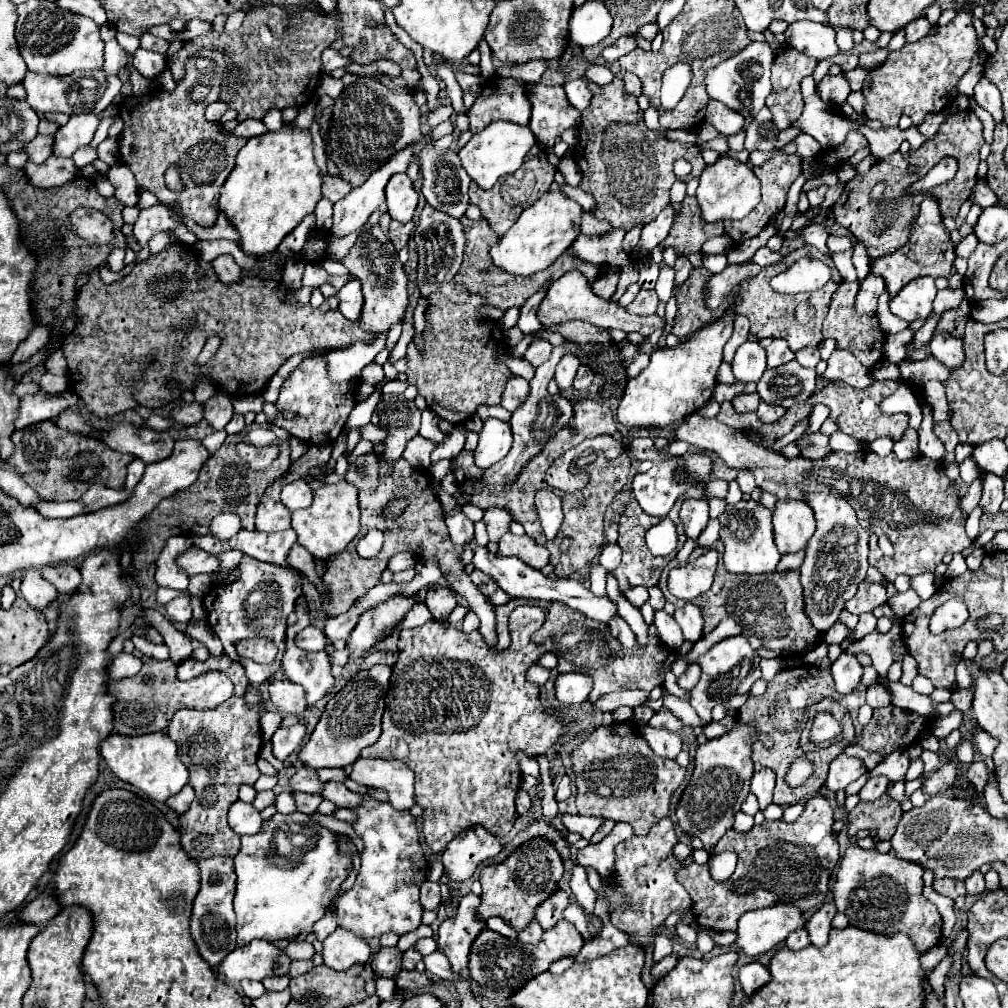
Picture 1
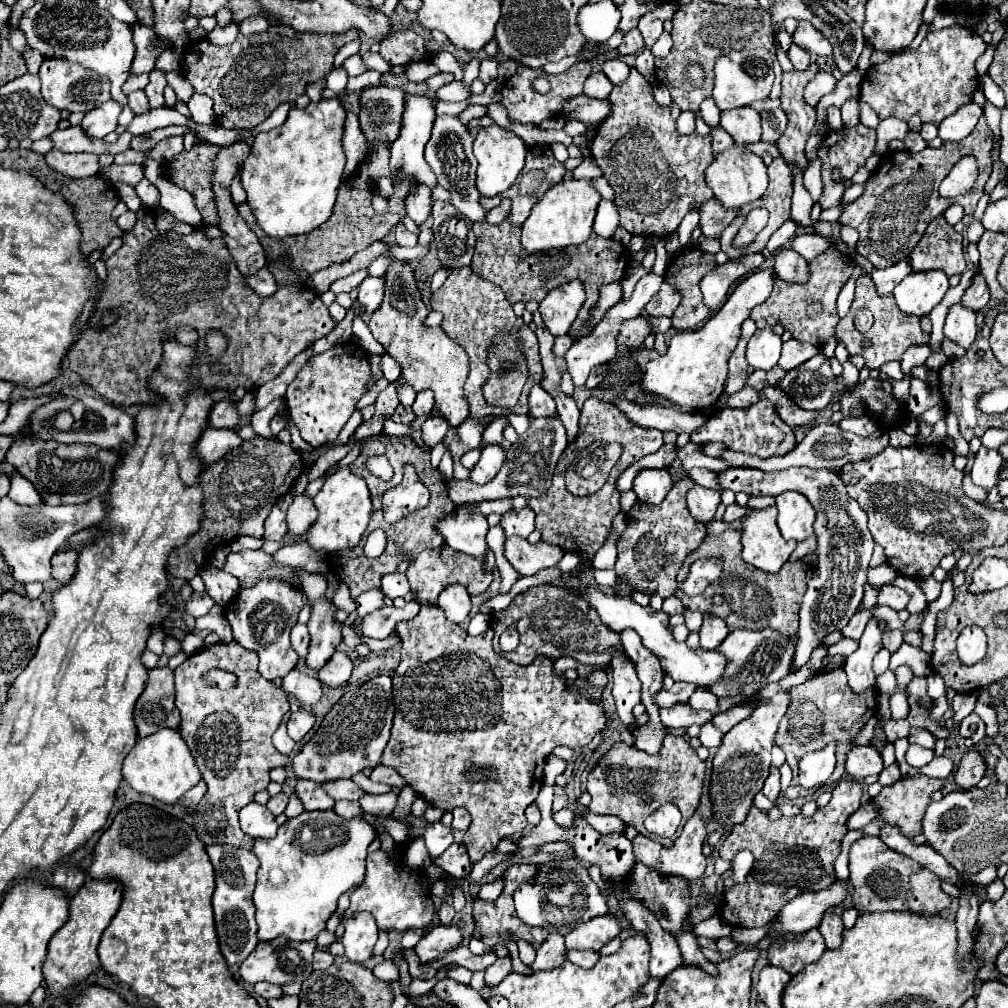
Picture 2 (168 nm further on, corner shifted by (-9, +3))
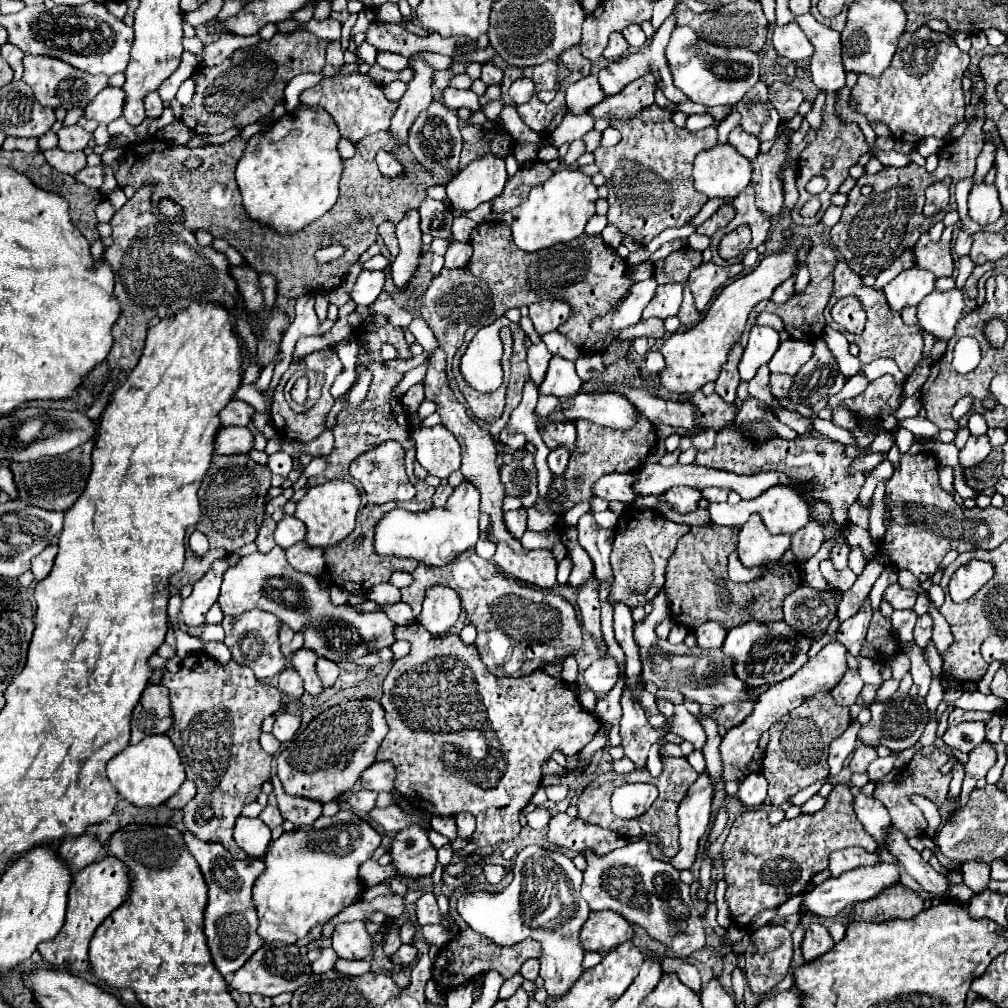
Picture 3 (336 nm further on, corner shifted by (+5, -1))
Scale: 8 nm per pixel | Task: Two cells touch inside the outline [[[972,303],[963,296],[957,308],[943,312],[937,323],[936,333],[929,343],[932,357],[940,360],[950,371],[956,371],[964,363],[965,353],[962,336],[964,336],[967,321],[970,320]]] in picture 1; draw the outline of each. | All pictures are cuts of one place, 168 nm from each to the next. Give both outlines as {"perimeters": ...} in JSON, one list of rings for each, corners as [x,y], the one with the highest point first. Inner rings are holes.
{"perimeters":[[[[965,295],[957,308],[951,308],[943,312],[937,323],[936,331],[946,331],[950,335],[956,336],[956,338],[962,338],[965,333],[967,321],[970,320],[971,311],[972,303],[967,298],[967,295]]],[[[936,331],[929,343],[932,357],[940,360],[950,371],[956,371],[964,363],[965,353],[962,338],[950,335],[946,331]]]]}

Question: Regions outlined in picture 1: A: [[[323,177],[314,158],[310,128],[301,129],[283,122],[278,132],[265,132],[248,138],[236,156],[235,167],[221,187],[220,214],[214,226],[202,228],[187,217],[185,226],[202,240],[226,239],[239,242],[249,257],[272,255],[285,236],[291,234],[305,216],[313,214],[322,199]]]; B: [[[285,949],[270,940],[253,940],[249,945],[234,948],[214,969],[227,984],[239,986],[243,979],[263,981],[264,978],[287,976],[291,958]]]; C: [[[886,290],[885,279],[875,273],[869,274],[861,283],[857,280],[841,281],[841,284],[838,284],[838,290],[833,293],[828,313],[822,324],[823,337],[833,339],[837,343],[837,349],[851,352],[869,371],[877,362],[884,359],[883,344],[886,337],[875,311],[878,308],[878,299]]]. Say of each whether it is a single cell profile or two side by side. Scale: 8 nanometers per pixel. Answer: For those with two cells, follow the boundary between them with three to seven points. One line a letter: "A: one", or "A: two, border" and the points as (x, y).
A: two, border (220, 213), (223, 212), (233, 225), (237, 231), (239, 241)
B: one
C: two, border (860, 283), (854, 300), (854, 308), (859, 313), (874, 312)

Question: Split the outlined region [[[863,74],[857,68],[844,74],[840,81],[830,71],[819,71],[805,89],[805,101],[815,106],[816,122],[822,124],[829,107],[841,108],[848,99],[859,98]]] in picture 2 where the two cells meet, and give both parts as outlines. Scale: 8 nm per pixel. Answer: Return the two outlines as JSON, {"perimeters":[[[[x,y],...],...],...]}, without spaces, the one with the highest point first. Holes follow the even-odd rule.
{"perimeters":[[[[857,68],[851,69],[849,74],[844,74],[838,81],[833,93],[824,95],[815,106],[816,122],[822,124],[826,119],[829,107],[841,108],[848,99],[859,98],[863,74]]],[[[819,71],[814,80],[806,86],[805,101],[809,102],[809,105],[816,106],[824,95],[836,90],[837,83],[836,77],[833,77],[830,71]]]]}

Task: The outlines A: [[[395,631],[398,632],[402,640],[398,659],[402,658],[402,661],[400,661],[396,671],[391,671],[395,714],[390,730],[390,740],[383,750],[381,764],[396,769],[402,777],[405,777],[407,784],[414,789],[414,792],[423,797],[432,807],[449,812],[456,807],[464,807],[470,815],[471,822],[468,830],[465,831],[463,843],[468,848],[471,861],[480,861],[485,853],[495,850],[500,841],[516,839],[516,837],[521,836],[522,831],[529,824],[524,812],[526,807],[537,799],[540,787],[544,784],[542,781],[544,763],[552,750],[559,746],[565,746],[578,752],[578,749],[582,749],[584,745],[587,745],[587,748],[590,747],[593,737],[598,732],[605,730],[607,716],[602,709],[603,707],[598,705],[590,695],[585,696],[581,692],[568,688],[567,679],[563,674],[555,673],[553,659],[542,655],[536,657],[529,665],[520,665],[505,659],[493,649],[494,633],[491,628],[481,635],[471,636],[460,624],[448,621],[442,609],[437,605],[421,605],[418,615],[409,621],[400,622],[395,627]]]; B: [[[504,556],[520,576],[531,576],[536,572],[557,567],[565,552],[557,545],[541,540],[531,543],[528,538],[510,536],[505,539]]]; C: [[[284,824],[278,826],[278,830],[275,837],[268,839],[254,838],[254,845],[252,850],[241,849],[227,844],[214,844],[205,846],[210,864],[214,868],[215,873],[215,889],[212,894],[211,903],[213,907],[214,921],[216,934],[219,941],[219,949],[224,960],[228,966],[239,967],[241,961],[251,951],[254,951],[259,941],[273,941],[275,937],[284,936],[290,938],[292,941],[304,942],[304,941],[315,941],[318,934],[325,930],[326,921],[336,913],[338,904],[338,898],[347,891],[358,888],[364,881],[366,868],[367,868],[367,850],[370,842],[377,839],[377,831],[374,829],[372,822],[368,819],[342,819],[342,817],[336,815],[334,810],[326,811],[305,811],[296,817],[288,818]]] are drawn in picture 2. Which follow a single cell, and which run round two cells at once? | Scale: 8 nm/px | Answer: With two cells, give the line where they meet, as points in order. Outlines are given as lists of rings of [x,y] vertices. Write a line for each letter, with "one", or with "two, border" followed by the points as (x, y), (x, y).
A: one
B: one
C: two, border (251, 850), (258, 862), (252, 901), (254, 920), (257, 924), (256, 935), (259, 940)

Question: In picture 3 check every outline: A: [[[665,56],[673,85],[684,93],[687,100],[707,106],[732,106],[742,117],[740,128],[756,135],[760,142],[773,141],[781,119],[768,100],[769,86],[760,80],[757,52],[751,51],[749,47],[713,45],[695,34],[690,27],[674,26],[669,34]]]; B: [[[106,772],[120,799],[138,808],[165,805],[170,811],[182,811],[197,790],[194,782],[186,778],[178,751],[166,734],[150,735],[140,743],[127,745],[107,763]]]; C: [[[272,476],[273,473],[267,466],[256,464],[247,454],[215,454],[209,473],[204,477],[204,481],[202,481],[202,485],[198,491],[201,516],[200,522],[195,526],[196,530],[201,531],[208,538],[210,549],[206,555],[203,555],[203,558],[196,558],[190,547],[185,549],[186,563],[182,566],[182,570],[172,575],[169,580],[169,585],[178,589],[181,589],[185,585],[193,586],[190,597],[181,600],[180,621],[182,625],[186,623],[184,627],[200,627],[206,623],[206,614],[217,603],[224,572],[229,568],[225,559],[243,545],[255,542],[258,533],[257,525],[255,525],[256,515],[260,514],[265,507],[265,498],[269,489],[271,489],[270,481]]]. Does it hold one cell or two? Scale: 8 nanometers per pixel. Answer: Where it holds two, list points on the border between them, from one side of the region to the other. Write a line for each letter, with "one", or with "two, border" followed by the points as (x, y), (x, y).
A: two, border (759, 80), (746, 92), (733, 106)
B: two, border (187, 778), (175, 791), (164, 804)
C: two, border (224, 560), (218, 559), (193, 586)

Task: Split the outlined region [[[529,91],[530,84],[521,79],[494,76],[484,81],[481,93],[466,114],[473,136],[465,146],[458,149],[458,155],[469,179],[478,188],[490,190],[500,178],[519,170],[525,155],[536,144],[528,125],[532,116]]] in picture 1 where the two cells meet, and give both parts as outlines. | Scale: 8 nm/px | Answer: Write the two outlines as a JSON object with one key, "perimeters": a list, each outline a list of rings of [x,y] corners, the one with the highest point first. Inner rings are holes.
{"perimeters":[[[[494,76],[491,80],[484,81],[481,93],[466,114],[470,131],[477,134],[496,121],[528,126],[532,116],[529,91],[529,83],[513,77]]],[[[496,121],[473,134],[469,142],[458,149],[458,155],[472,183],[477,184],[478,188],[490,190],[500,178],[521,168],[525,155],[534,144],[536,139],[529,125],[519,126],[511,122]]]]}

